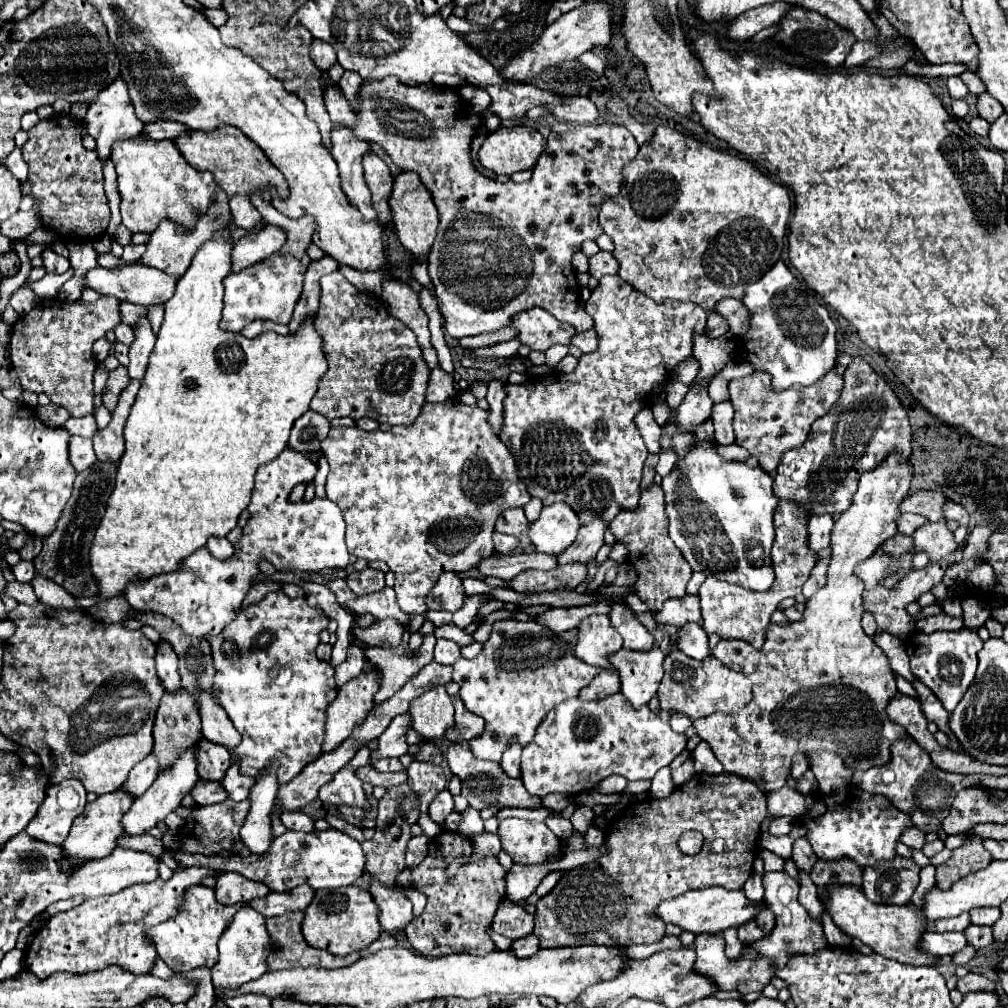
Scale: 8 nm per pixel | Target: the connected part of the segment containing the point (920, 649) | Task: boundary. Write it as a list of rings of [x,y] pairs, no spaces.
[[[966,626],[956,632],[946,632],[946,630],[940,630],[934,634],[916,632],[906,642],[906,652],[910,656],[912,674],[936,694],[936,698],[944,704],[944,708],[948,712],[952,712],[956,708],[956,704],[962,700],[966,688],[974,680],[974,672],[976,672],[976,664],[978,664],[976,654],[980,650],[982,650],[982,638],[978,636],[976,630],[970,630]]]

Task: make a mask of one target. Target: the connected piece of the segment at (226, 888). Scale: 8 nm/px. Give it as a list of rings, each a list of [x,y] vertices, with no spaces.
[[[224,872],[216,878],[216,900],[220,904],[246,904],[252,898],[260,898],[266,896],[270,892],[270,888],[264,882],[254,882],[248,880],[244,876],[240,876],[238,872]]]

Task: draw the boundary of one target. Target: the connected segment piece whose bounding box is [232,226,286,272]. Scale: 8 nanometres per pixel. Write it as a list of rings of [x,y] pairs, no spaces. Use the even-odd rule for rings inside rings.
[[[264,226],[260,232],[240,238],[232,252],[232,272],[240,272],[268,258],[270,254],[280,250],[284,242],[286,242],[286,236],[276,226]]]

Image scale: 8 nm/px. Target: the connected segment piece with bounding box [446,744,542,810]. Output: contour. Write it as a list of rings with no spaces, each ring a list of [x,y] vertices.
[[[452,744],[448,748],[446,758],[448,758],[452,774],[456,774],[462,780],[462,796],[468,800],[470,808],[476,808],[476,810],[478,808],[488,808],[488,806],[496,806],[496,808],[532,808],[532,810],[540,808],[542,798],[528,794],[524,784],[520,784],[520,778],[510,778],[498,762],[474,758],[474,754],[470,752],[468,746]]]

